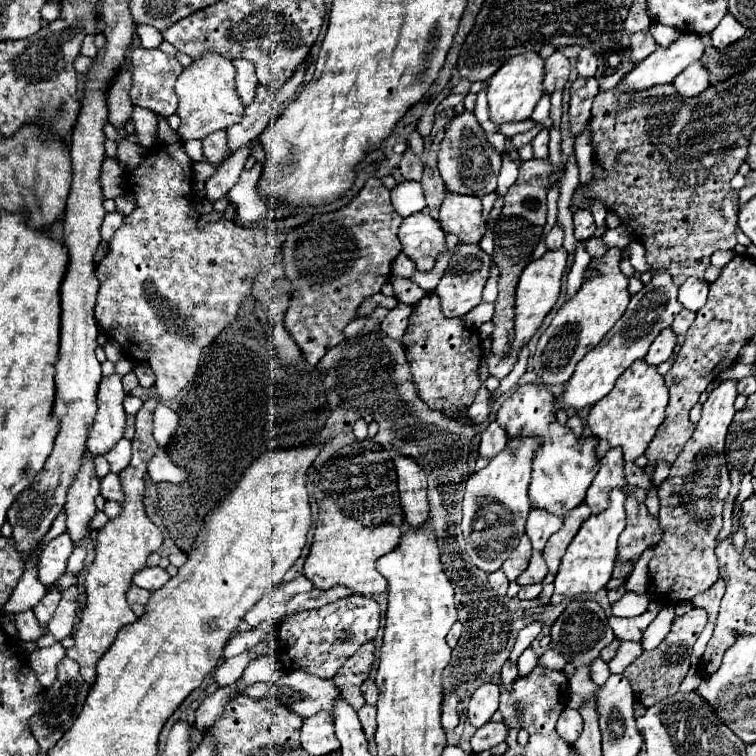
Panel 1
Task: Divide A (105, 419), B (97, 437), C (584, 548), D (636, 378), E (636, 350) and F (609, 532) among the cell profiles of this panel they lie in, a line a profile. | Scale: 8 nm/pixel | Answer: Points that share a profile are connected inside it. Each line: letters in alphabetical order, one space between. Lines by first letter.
A B
C F
D
E

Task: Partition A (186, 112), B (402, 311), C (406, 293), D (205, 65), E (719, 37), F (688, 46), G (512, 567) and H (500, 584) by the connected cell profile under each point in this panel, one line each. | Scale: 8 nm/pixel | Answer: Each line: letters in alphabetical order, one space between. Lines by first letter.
A D
B
C
E
F
G
H

